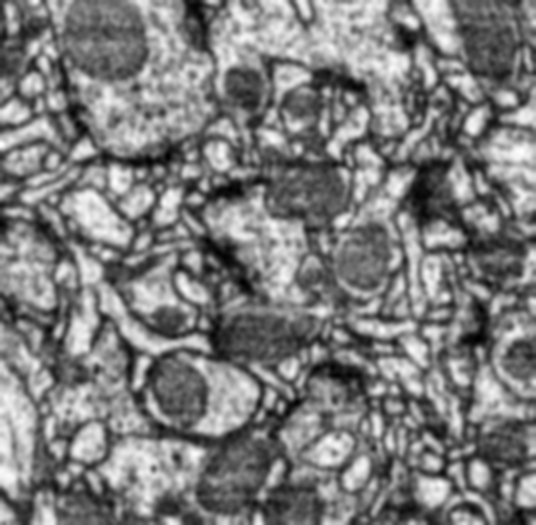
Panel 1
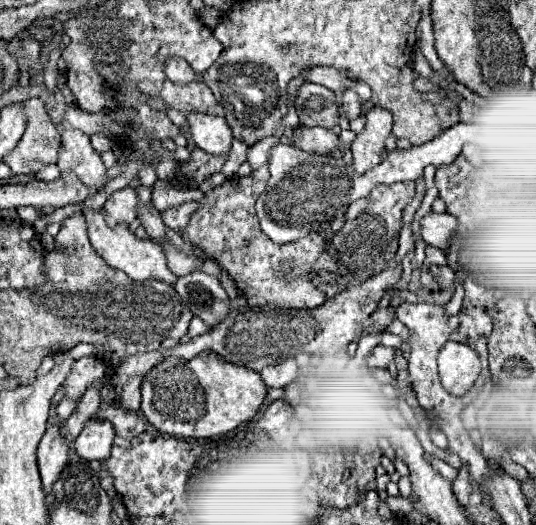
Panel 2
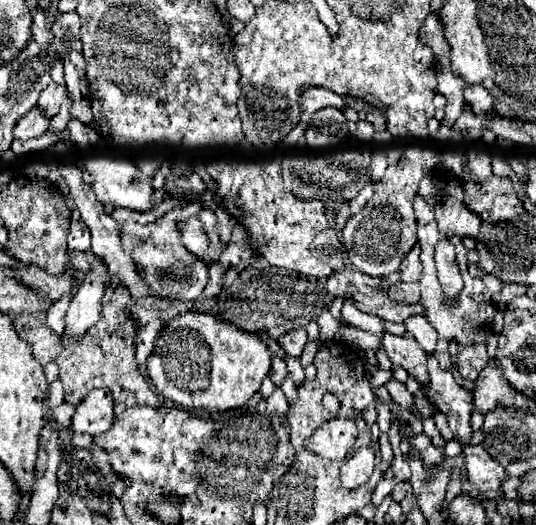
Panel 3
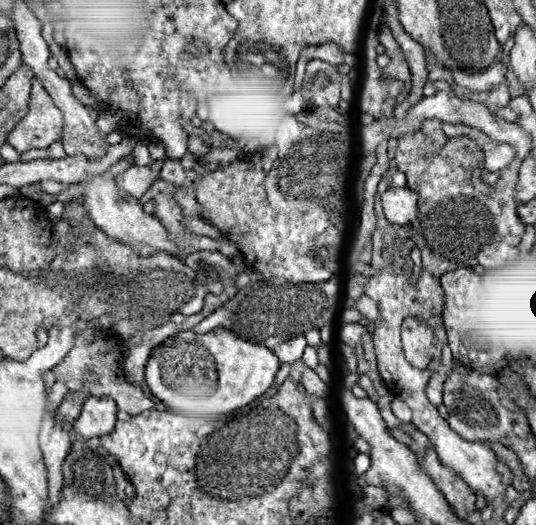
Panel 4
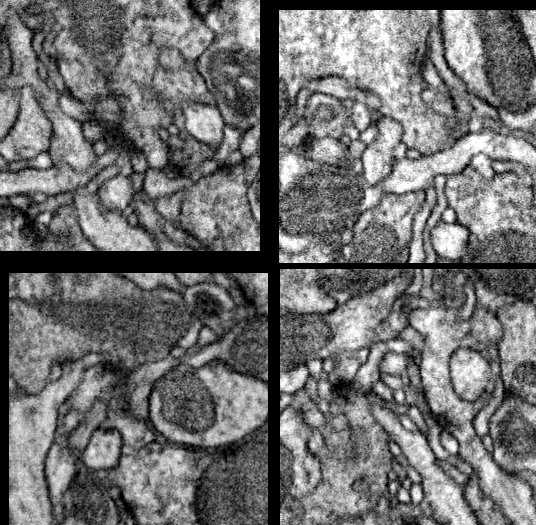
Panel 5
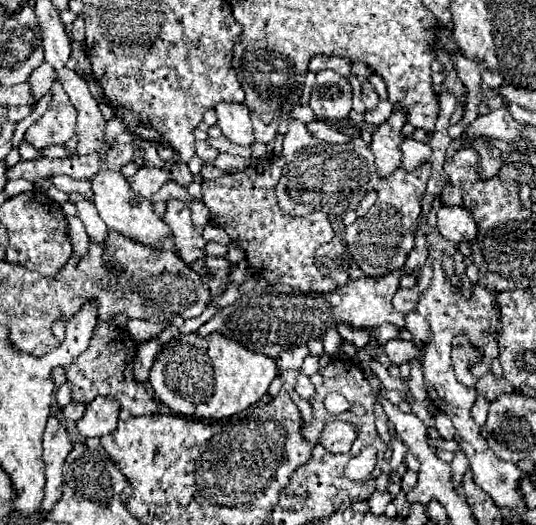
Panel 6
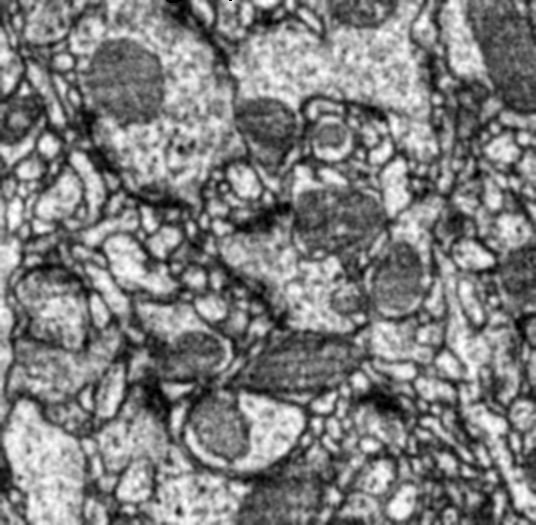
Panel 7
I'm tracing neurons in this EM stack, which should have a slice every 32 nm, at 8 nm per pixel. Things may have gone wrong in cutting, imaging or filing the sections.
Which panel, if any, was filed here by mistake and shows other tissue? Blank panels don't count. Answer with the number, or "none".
none

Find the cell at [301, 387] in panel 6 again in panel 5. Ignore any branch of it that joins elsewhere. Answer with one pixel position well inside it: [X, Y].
[317, 419]

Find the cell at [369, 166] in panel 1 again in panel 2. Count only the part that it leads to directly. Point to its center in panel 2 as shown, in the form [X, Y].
[369, 149]

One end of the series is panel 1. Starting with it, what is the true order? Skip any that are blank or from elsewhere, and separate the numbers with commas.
1, 3, 7, 6, 4, 5, 2

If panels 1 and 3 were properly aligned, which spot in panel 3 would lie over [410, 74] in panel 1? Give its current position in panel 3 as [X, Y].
[434, 100]

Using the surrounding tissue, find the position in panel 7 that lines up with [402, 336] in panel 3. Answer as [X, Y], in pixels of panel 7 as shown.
[433, 376]

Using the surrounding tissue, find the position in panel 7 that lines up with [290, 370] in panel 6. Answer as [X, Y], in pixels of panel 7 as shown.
[321, 417]

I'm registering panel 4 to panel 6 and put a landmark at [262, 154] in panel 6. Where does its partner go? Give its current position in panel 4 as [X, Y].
[254, 147]

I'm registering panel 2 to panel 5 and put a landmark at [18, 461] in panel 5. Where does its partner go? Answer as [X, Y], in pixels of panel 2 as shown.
[10, 451]

